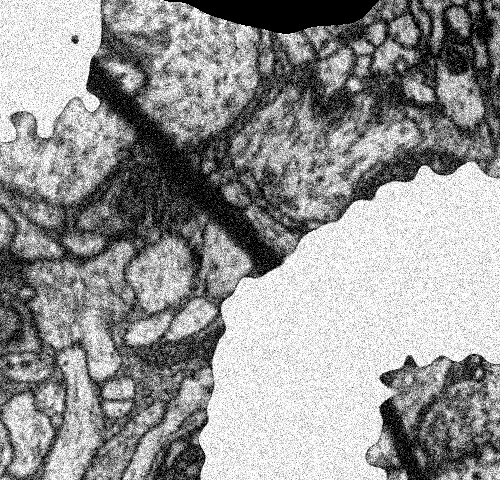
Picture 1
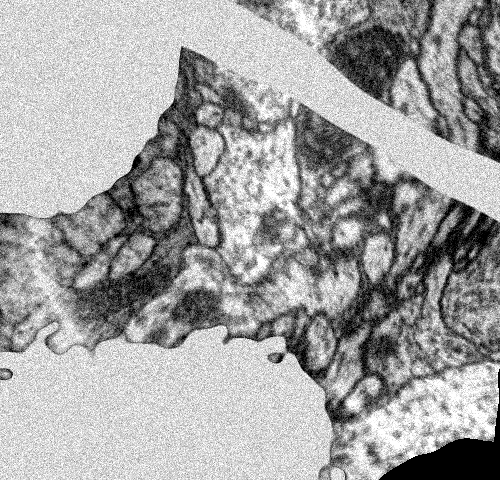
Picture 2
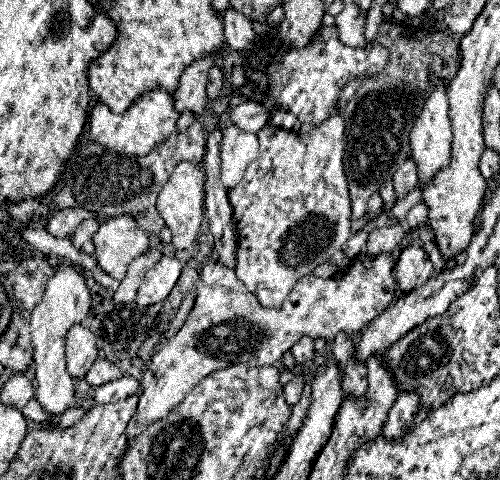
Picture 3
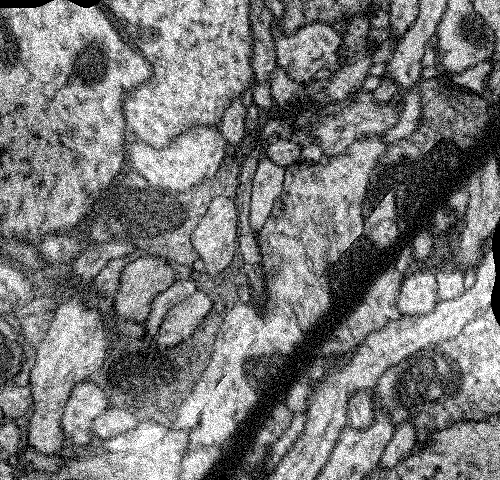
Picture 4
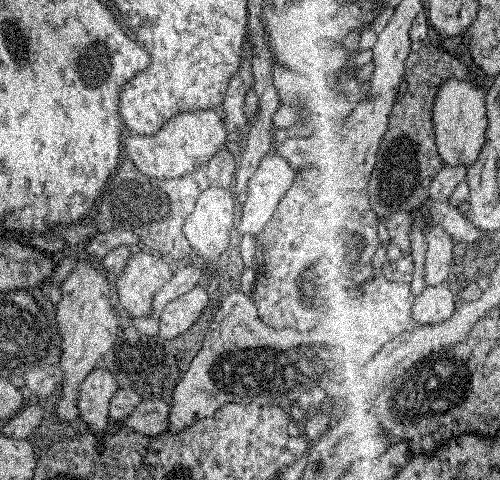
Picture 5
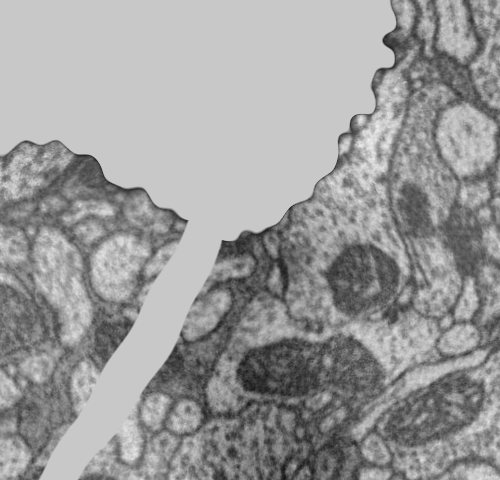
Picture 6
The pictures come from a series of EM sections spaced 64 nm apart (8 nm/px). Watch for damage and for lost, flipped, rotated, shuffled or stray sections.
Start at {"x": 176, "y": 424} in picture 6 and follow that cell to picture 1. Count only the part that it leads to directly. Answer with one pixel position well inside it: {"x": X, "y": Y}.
{"x": 116, "y": 409}

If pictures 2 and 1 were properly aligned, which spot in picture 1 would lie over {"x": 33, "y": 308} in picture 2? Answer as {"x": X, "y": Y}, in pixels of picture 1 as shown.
{"x": 78, "y": 330}

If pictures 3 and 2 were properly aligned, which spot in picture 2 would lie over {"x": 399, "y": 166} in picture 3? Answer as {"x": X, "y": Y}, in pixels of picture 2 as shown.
{"x": 356, "y": 151}

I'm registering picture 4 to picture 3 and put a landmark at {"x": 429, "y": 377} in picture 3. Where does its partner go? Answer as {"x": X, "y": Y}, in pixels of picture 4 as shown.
{"x": 433, "y": 399}

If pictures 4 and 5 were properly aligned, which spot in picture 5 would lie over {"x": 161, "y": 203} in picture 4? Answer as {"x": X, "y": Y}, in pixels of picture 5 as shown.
{"x": 149, "y": 194}

